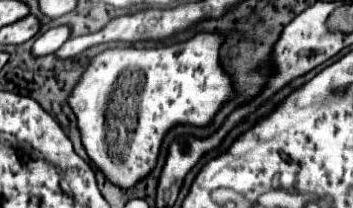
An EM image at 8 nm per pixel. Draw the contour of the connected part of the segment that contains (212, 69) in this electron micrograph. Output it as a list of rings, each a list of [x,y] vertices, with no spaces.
[[[197,33],[185,43],[159,49],[107,49],[91,59],[81,81],[69,97],[69,105],[77,115],[77,125],[81,131],[81,141],[91,157],[111,183],[121,183],[121,187],[133,187],[143,179],[157,161],[161,139],[169,127],[177,123],[205,125],[211,121],[215,111],[225,99],[231,97],[231,83],[219,65],[219,45],[221,35]]]

